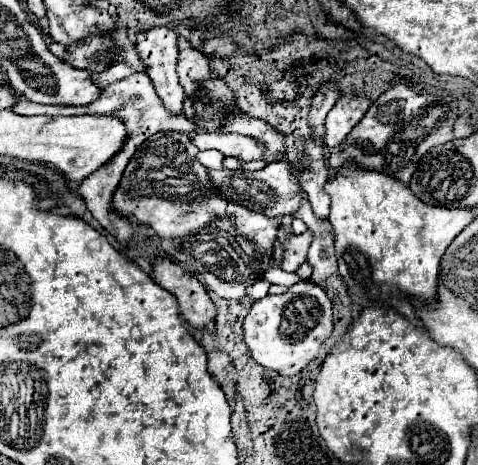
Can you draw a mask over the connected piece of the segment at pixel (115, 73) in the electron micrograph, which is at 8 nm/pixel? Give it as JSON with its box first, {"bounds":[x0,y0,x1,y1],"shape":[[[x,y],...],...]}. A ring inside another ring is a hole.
{"bounds":[89,62,135,86],"shape":[[[109,62],[107,66],[109,66],[109,68],[105,68],[105,70],[99,72],[99,74],[89,72],[91,80],[97,82],[97,86],[107,86],[107,84],[111,84],[111,82],[117,82],[117,80],[123,80],[123,78],[135,74],[135,70],[129,68],[125,62],[123,62],[123,64],[121,64],[121,62]]]}

